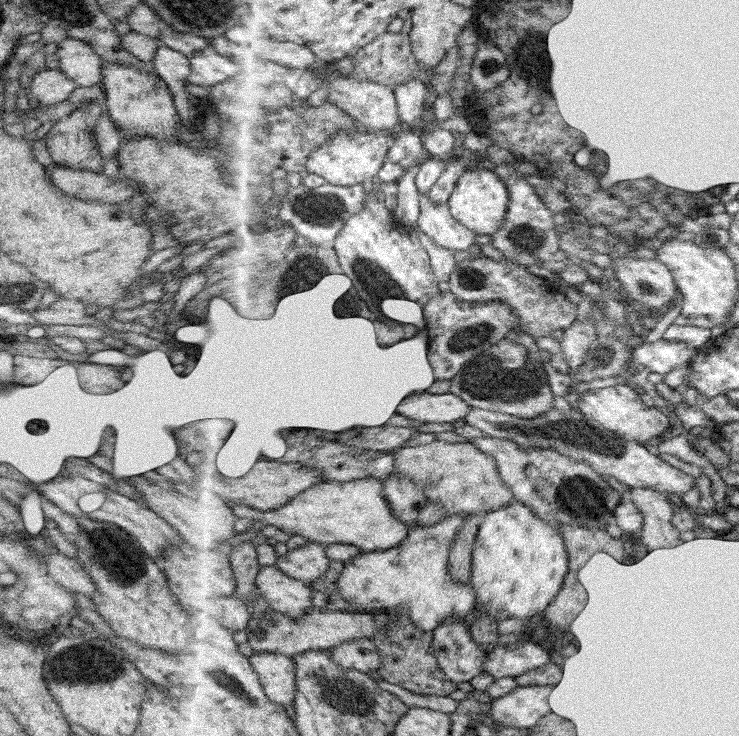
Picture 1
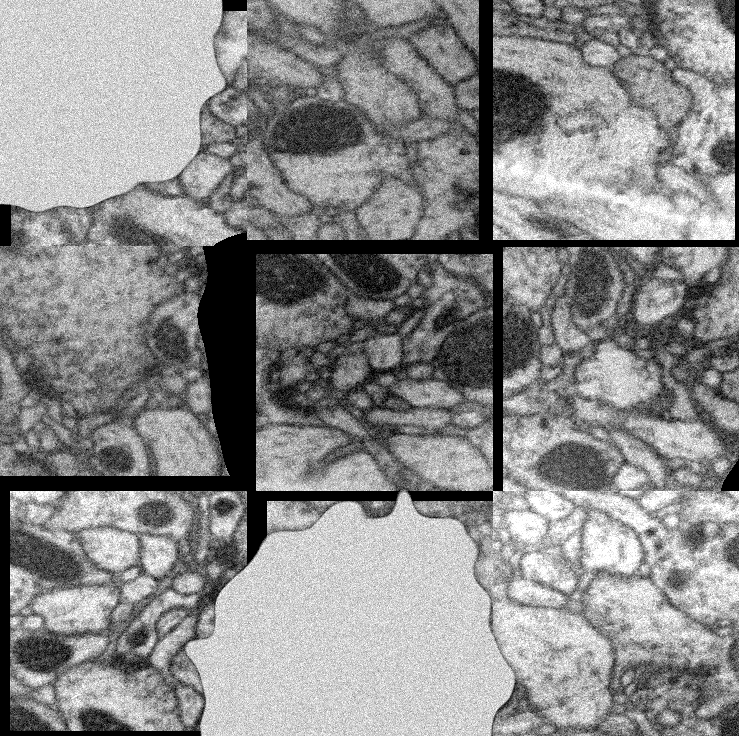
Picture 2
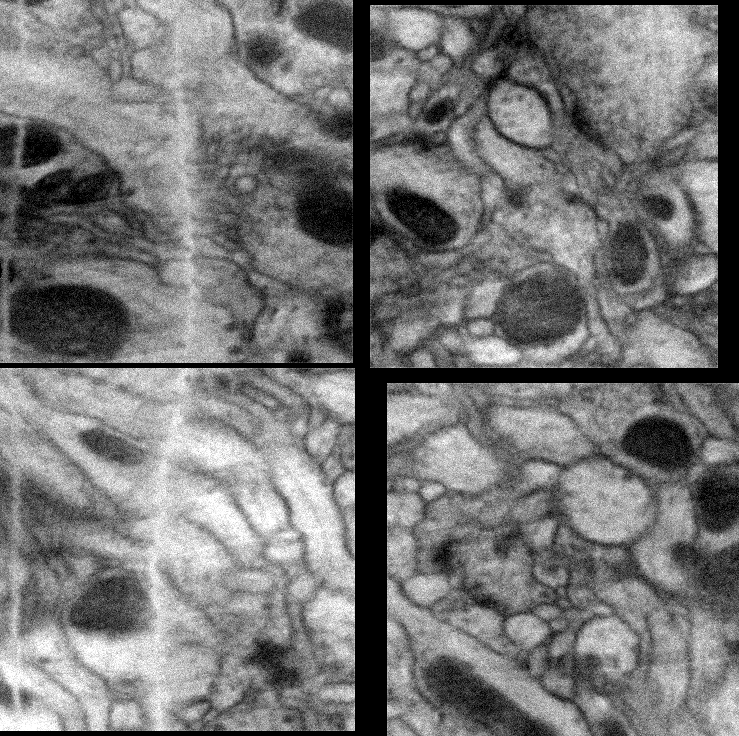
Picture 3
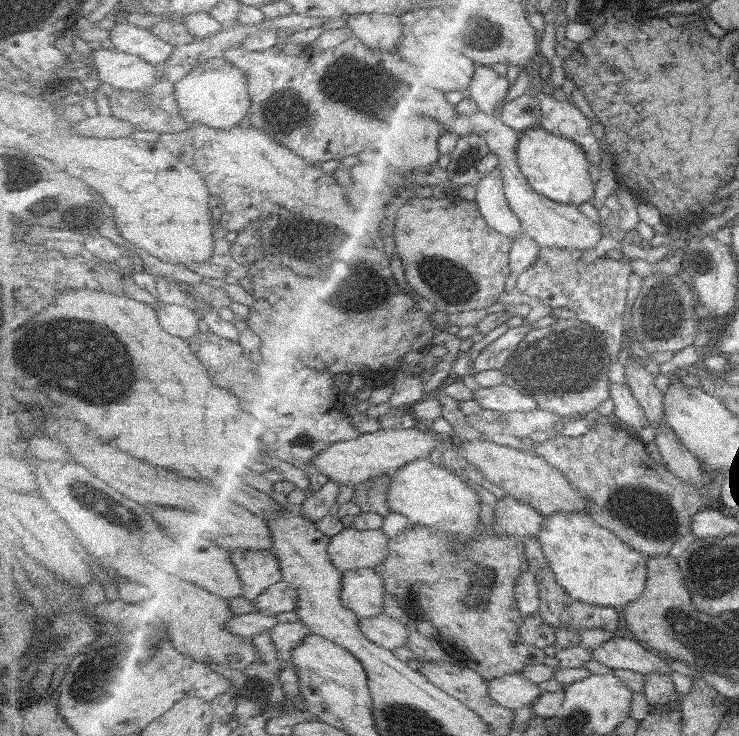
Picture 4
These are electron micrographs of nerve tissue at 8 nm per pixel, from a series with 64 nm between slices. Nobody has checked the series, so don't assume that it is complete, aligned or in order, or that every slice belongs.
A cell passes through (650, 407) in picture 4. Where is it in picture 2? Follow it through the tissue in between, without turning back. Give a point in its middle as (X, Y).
(568, 336)

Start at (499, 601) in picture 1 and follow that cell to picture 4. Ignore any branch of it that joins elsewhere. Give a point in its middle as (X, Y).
(590, 562)

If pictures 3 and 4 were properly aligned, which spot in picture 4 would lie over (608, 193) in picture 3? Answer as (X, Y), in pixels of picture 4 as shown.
(645, 245)

